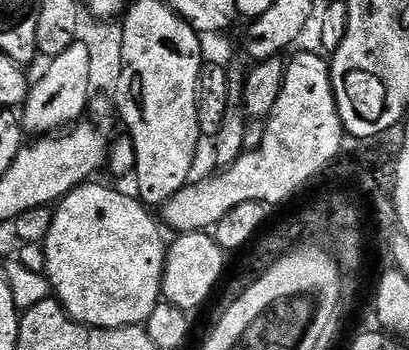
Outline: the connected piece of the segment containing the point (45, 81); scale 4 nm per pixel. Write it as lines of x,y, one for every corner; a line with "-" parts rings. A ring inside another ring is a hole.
84,40
71,43
63,48
63,52
48,59
47,65
49,67
42,72
41,79
30,85
29,94
23,103
23,130
29,136
41,136
54,128
76,123
86,117
85,97
89,94
89,88
91,92
91,75
95,70
90,43
89,46

